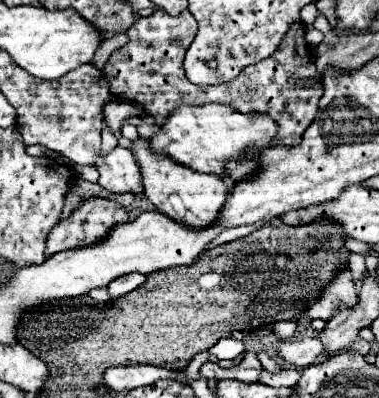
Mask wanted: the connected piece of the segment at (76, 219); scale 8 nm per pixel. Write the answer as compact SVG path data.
M89 199L85 201L77 211L73 211L67 219L61 219L47 237L47 257L59 253L59 251L67 251L67 249L79 249L85 245L95 245L97 241L103 241L107 237L107 231L117 225L117 223L125 223L129 221L127 211L113 201L107 199Z

